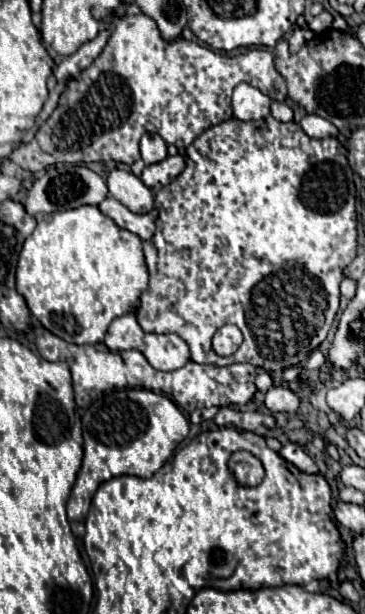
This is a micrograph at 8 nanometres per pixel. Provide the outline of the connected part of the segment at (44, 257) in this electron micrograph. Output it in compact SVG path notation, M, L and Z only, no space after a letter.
M79 206L79 208L73 208L73 210L65 210L65 212L53 212L53 214L47 214L43 216L39 222L37 222L37 228L35 232L25 240L23 244L23 250L19 254L19 262L17 262L17 292L25 298L27 302L27 308L31 312L31 316L35 320L39 320L41 326L45 326L49 332L53 332L55 336L63 338L65 342L69 344L99 344L103 342L105 338L105 332L111 324L113 318L117 316L123 316L127 312L135 312L137 306L139 306L139 296L141 292L147 288L147 266L145 266L145 260L143 260L143 248L141 248L141 240L131 234L129 230L123 230L119 228L111 218L107 218L105 214L101 214L101 210L97 206Z

